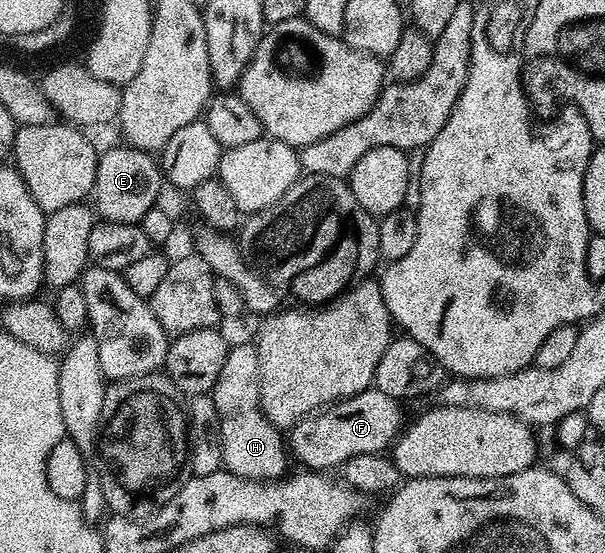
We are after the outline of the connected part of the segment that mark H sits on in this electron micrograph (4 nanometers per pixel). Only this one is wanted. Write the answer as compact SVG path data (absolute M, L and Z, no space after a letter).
M233 344L226 355L226 363L222 363L222 371L218 375L218 383L213 387L210 396L214 399L214 407L218 407L218 419L222 427L223 468L229 473L245 477L251 481L275 481L287 474L290 453L281 430L268 422L268 417L260 409L260 372L258 371L258 351L255 344Z

